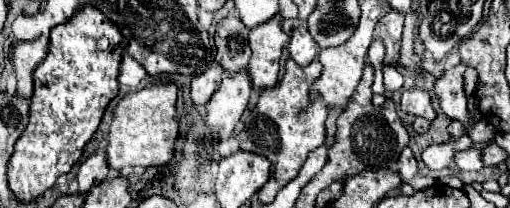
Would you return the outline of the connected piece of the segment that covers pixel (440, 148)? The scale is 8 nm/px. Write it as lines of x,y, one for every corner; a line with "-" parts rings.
464,135
462,139
452,139
444,145
430,145
422,151
422,161
428,169
444,169
450,165
456,151
468,149
470,145
472,145
472,139
468,135

